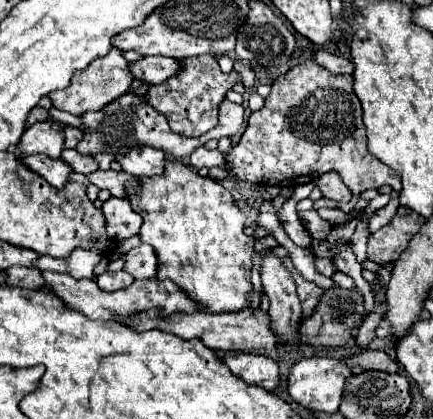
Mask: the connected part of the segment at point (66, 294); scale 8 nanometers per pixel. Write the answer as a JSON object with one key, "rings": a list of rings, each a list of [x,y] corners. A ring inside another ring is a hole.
{"rings":[[[42,271],[42,279],[44,279],[44,287],[48,291],[52,291],[64,303],[66,309],[78,311],[78,313],[86,315],[88,319],[114,319],[114,315],[126,317],[130,313],[138,313],[138,311],[146,311],[146,309],[154,309],[154,307],[160,307],[164,311],[162,315],[170,315],[170,313],[176,313],[176,311],[190,313],[190,311],[198,309],[170,281],[158,281],[158,279],[134,281],[130,287],[126,287],[122,291],[104,293],[104,291],[98,289],[94,279],[80,279],[78,281],[70,275],[60,275],[60,273],[52,273],[52,271]]]}

